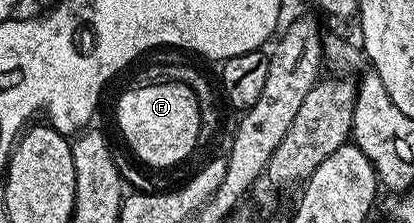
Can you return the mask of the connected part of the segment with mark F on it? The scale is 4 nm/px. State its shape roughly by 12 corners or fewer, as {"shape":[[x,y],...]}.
{"shape":[[181,83],[120,95],[116,123],[148,167],[200,139],[200,103]]}

